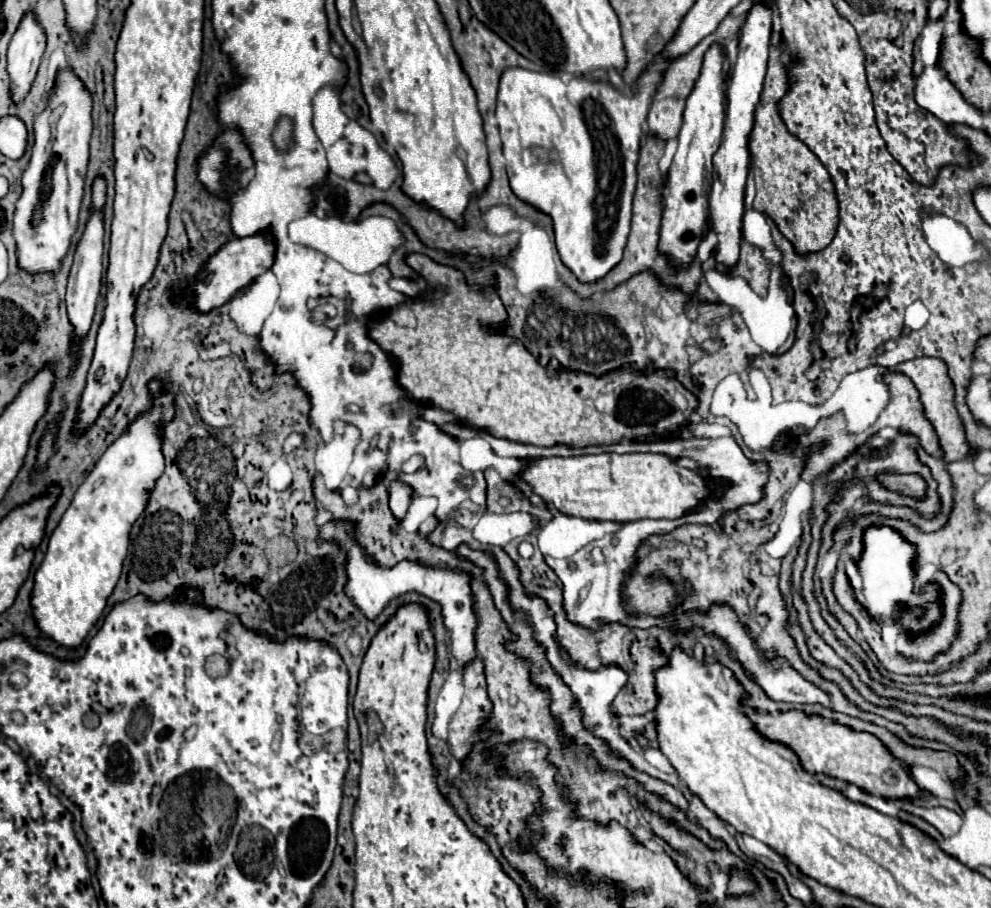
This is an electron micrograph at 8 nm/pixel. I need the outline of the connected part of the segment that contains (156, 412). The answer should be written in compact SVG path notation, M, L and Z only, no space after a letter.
M162 394L154 400L154 408L150 414L140 416L136 422L128 426L128 432L122 434L96 462L94 470L88 474L88 478L82 482L82 486L76 490L72 504L64 512L60 524L52 532L48 540L46 556L36 570L34 576L34 588L30 596L32 616L36 626L40 628L42 638L56 642L64 648L80 648L84 638L88 636L90 628L98 622L106 608L106 600L112 594L122 562L128 552L128 540L130 540L130 528L136 522L136 518L144 512L148 502L148 490L156 484L158 476L164 472L164 456L160 452L160 430L158 424L164 420L174 418L174 396Z

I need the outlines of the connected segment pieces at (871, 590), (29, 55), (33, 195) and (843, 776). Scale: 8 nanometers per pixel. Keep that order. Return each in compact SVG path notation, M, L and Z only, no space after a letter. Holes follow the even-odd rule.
M870 526L870 528L866 528L864 534L862 534L862 544L864 544L864 548L862 548L860 560L856 562L858 564L858 574L862 578L862 588L860 588L860 596L862 598L858 598L858 594L854 594L854 598L856 598L856 602L862 604L864 614L872 620L875 629L880 632L880 626L882 626L880 620L884 620L888 616L897 620L904 630L913 632L927 631L930 620L934 620L934 624L938 623L942 618L942 588L940 588L940 584L938 582L928 582L922 588L914 590L914 580L916 580L916 568L914 568L916 546L910 540L906 540L892 526ZM905 604L908 604L909 608L920 607L926 609L898 610L900 607L905 607Z
M26 14L8 48L10 96L14 104L22 104L24 98L28 96L34 84L44 48L46 48L46 36L42 28L30 14Z
M68 68L58 80L58 88L48 96L48 106L34 122L32 156L22 174L22 194L16 202L12 220L18 268L30 276L56 276L60 272L62 260L68 254L72 236L78 228L80 204L84 196L88 142L92 134L92 98Z
M742 706L742 712L752 720L754 728L762 736L768 736L768 740L776 740L780 744L788 744L788 748L796 752L806 772L826 774L838 780L852 782L868 794L882 798L918 798L922 794L922 790L904 772L904 766L896 758L892 758L888 750L880 744L880 740L872 734L854 732L820 716L804 716L798 710L770 716Z

